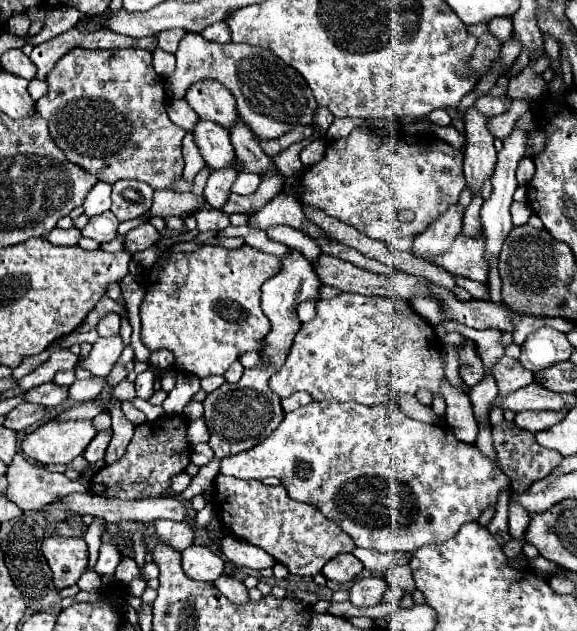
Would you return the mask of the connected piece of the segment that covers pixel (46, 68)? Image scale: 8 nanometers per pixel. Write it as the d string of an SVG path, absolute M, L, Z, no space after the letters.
M70 28L64 34L58 34L50 38L48 42L34 46L30 60L36 64L36 80L44 80L46 74L56 66L56 62L70 50L74 48L146 48L154 50L156 48L156 38L146 38L146 40L130 40L128 36L118 36L116 32L106 32L96 30L96 32L80 32L78 28Z

